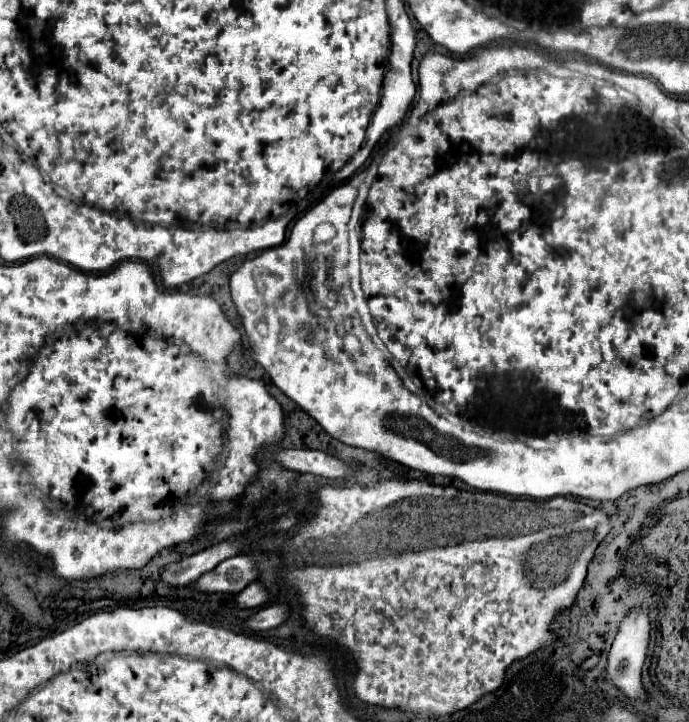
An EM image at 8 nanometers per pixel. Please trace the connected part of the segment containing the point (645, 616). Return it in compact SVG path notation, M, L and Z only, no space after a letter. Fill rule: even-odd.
M643 606L631 608L629 614L623 618L617 634L615 634L615 642L611 646L609 652L609 666L607 666L607 674L609 680L621 688L629 698L645 698L643 686L641 686L641 668L647 656L647 646L649 646L649 634L651 634L651 620L649 620L649 610Z

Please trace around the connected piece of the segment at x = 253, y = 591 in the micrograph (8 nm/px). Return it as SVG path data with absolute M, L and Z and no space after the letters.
M253 582L251 586L247 586L243 592L239 592L235 596L237 604L241 608L257 608L257 606L265 606L269 600L269 592L261 582Z

